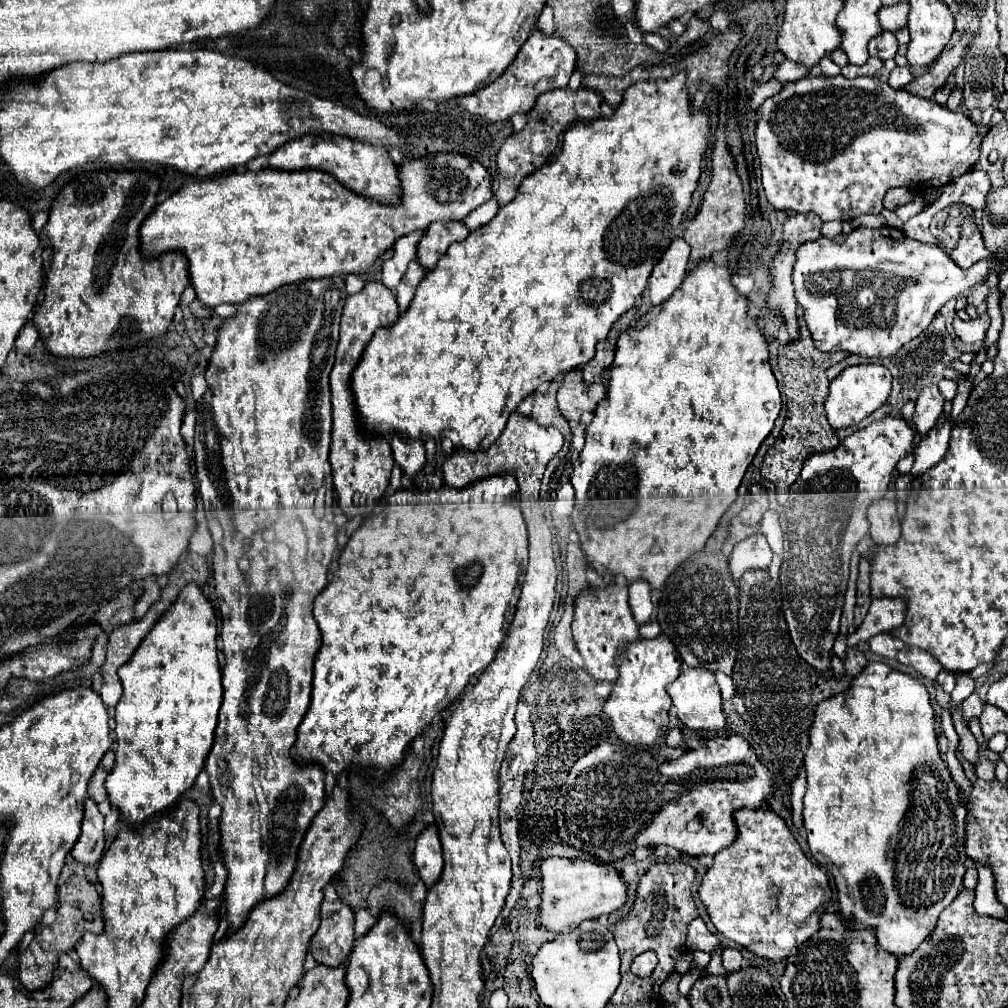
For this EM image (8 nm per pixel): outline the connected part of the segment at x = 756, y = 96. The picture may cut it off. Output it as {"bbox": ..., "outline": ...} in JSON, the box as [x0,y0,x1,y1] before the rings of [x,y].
{"bbox":[751,81,783,109],"outline":[[[767,81],[767,83],[761,83],[755,87],[755,93],[751,97],[751,109],[757,109],[763,101],[767,101],[767,97],[773,97],[775,93],[779,93],[779,89],[783,89],[783,83],[779,81]]]}

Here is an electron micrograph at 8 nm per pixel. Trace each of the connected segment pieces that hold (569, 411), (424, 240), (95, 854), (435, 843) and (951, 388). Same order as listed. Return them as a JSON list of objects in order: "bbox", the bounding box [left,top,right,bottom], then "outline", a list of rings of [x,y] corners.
[{"bbox":[557,369,605,421],"outline":[[[581,369],[569,371],[557,391],[559,411],[567,421],[579,421],[581,415],[585,411],[593,411],[603,397],[605,397],[605,383],[585,385]]]},{"bbox":[417,221,469,271],"outline":[[[461,221],[431,223],[417,245],[417,261],[423,265],[425,271],[431,271],[445,255],[447,247],[455,241],[463,241],[467,235],[469,229]]]},{"bbox":[71,797,105,865],"outline":[[[87,797],[81,835],[77,839],[77,845],[71,849],[71,855],[73,855],[73,859],[77,859],[83,865],[95,865],[95,863],[99,863],[103,849],[105,849],[103,815],[99,813],[97,803]]]},{"bbox":[413,827,443,889],"outline":[[[427,827],[415,841],[415,855],[413,863],[417,867],[419,877],[423,879],[425,887],[429,889],[435,881],[439,881],[443,871],[443,857],[441,857],[441,841],[437,827]]]},{"bbox":[937,379,957,401],"outline":[[[941,379],[937,387],[939,387],[939,391],[943,393],[943,397],[945,397],[947,401],[951,401],[951,399],[955,397],[955,393],[957,393],[957,383],[951,381],[951,379]]]}]

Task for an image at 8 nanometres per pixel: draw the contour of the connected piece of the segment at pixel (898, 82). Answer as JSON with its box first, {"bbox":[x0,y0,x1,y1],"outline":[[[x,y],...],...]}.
{"bbox":[889,65,913,89],"outline":[[[905,65],[905,67],[895,67],[893,71],[891,71],[891,77],[889,77],[889,85],[893,87],[893,89],[901,89],[905,83],[909,83],[913,79],[913,75],[911,75],[911,69],[909,69],[909,65]]]}

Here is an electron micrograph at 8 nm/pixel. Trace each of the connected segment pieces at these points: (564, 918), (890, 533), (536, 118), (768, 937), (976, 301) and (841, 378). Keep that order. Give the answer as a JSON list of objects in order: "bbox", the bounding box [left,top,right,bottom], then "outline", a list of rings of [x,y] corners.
[{"bbox":[539,857,627,933],"outline":[[[547,857],[541,861],[541,905],[539,905],[539,923],[541,927],[555,933],[569,933],[585,919],[597,919],[599,915],[607,915],[617,911],[627,901],[627,885],[621,875],[611,865],[601,865],[585,859],[559,859]]]},{"bbox":[869,499,901,545],"outline":[[[879,499],[869,507],[869,533],[875,545],[893,545],[899,541],[901,525],[893,499]]]},{"bbox":[493,87,603,205],"outline":[[[563,87],[563,89],[553,89],[553,91],[543,93],[537,99],[531,113],[527,113],[527,125],[519,133],[509,135],[497,153],[497,169],[499,169],[499,177],[501,177],[501,183],[493,195],[497,199],[497,203],[505,205],[517,195],[521,181],[527,175],[531,175],[533,171],[537,171],[549,159],[549,155],[555,151],[559,133],[569,123],[599,119],[601,117],[601,109],[599,109],[601,101],[603,101],[603,97],[597,91],[587,89],[587,87],[579,87],[577,91]]]},{"bbox":[699,809,831,959],"outline":[[[739,809],[735,825],[739,837],[713,857],[713,865],[707,867],[699,885],[699,899],[723,937],[759,957],[785,959],[819,931],[823,905],[831,893],[827,875],[805,857],[775,811]]]},{"bbox":[967,282,989,307],"outline":[[[984,282],[981,287],[976,288],[975,291],[971,291],[969,295],[967,295],[967,303],[969,305],[975,305],[975,307],[979,307],[985,299],[987,299],[987,296],[989,294],[989,289],[987,286],[987,283]]]},{"bbox":[825,363,891,429],"outline":[[[877,363],[847,367],[831,381],[829,395],[825,399],[827,419],[831,421],[833,429],[857,425],[861,419],[865,419],[875,409],[879,409],[887,401],[889,393],[891,393],[891,373],[887,367],[877,365]]]}]

